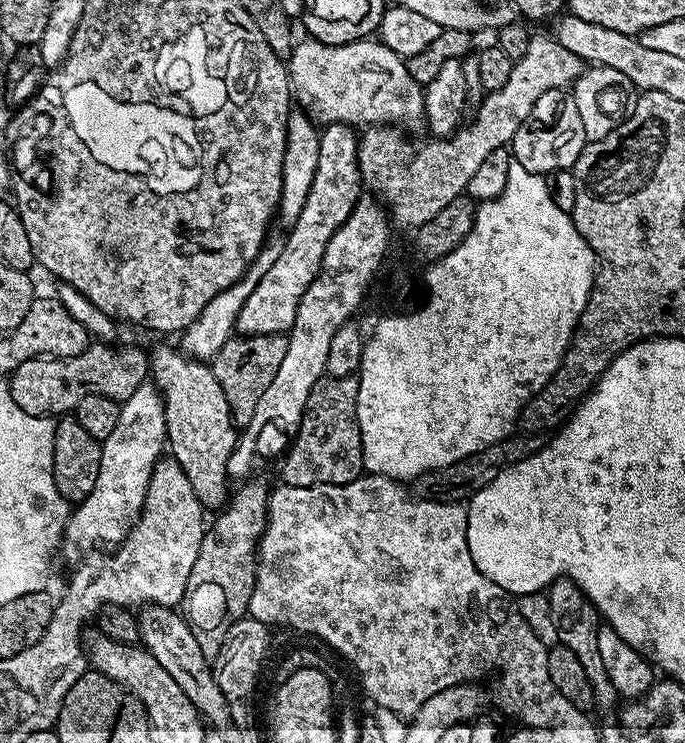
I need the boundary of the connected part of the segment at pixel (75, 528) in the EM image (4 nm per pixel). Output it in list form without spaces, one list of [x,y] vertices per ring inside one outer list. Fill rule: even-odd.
[[[146,382],[130,394],[120,404],[118,414],[118,426],[110,433],[110,438],[103,440],[100,446],[100,465],[98,466],[98,478],[94,482],[94,490],[85,500],[75,505],[74,511],[64,529],[62,539],[62,552],[72,559],[72,562],[79,561],[85,550],[95,549],[97,546],[120,545],[128,537],[128,531],[136,523],[137,516],[143,506],[144,496],[147,494],[148,483],[152,481],[152,474],[156,470],[156,461],[161,459],[165,451],[168,431],[166,430],[166,414],[164,413],[164,399],[155,384]]]

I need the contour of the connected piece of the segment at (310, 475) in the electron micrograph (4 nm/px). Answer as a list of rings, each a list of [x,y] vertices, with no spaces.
[[[321,376],[306,398],[306,410],[295,429],[296,441],[280,468],[280,476],[292,488],[312,488],[315,484],[335,486],[354,482],[364,472],[360,427],[356,422],[358,379],[350,376]]]

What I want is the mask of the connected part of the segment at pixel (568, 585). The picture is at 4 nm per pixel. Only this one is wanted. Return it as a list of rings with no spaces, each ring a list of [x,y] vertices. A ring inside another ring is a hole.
[[[561,578],[548,585],[546,595],[550,602],[550,618],[554,621],[554,630],[558,630],[559,644],[566,646],[578,657],[578,662],[585,668],[586,678],[594,690],[595,709],[608,712],[620,702],[614,684],[610,682],[599,654],[598,630],[602,626],[601,617],[596,608],[588,600],[588,596],[570,579]]]

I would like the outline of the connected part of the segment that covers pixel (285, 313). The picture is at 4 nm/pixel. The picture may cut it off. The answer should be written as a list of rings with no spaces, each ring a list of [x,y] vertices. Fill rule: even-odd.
[[[329,124],[320,132],[318,170],[314,174],[310,194],[306,194],[306,206],[302,206],[302,214],[298,214],[296,221],[287,229],[278,262],[262,274],[258,286],[254,286],[250,298],[246,298],[236,319],[235,331],[239,335],[278,336],[291,332],[298,314],[298,302],[302,302],[302,294],[306,294],[310,282],[314,282],[318,274],[322,254],[326,254],[326,242],[330,242],[338,226],[350,218],[362,196],[358,162],[358,150],[362,144],[356,141],[356,132],[355,127],[347,124]]]

